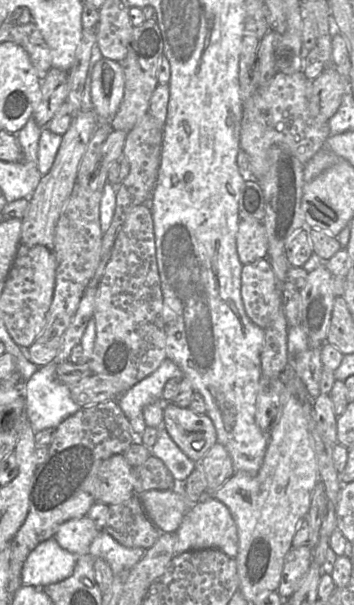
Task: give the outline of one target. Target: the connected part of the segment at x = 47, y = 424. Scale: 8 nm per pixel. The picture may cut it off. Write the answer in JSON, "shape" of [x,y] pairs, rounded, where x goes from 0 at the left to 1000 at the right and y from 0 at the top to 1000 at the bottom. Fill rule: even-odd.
{"shape":[[[172,598],[110,607],[73,630],[71,681],[99,716],[155,709],[181,693],[232,674],[203,661],[201,643],[161,628],[164,600]]]}

